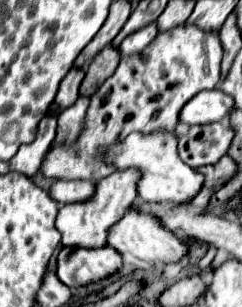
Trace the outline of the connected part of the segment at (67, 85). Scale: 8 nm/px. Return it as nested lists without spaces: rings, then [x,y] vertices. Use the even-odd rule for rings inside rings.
[[[72,68],[66,74],[66,78],[62,80],[62,86],[56,94],[56,100],[54,100],[60,110],[66,110],[68,106],[72,106],[78,100],[78,88],[80,88],[82,78],[84,78],[84,72],[78,70],[78,68]]]

